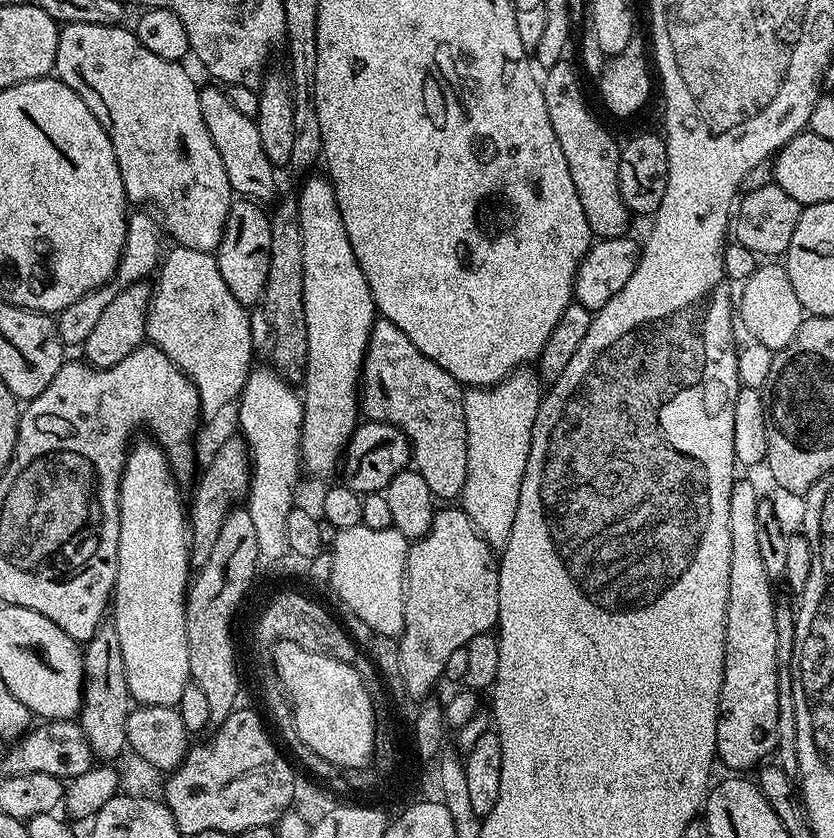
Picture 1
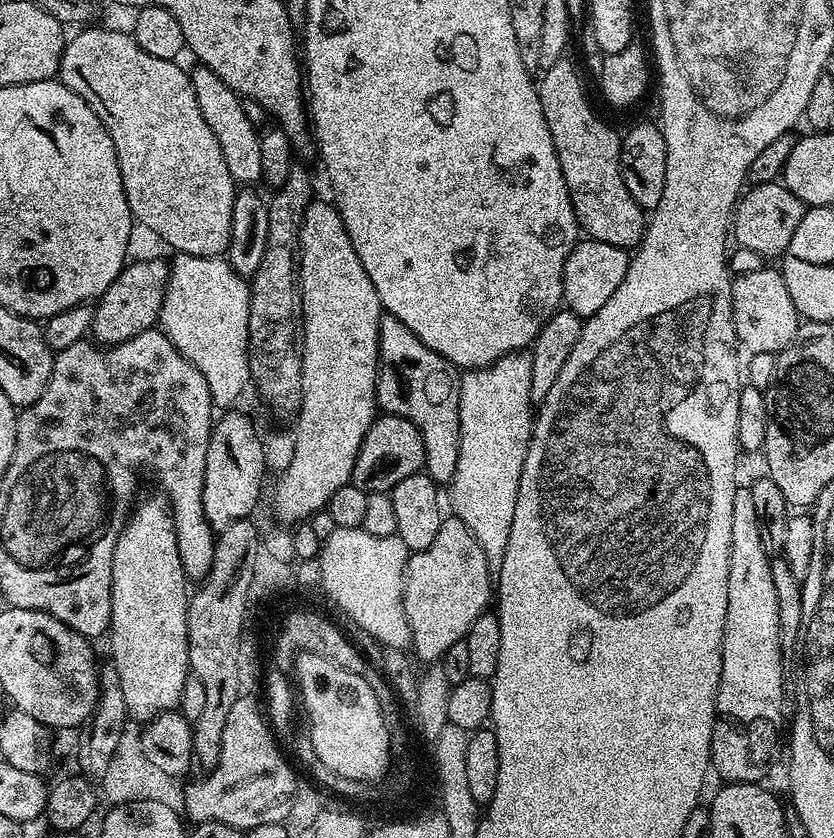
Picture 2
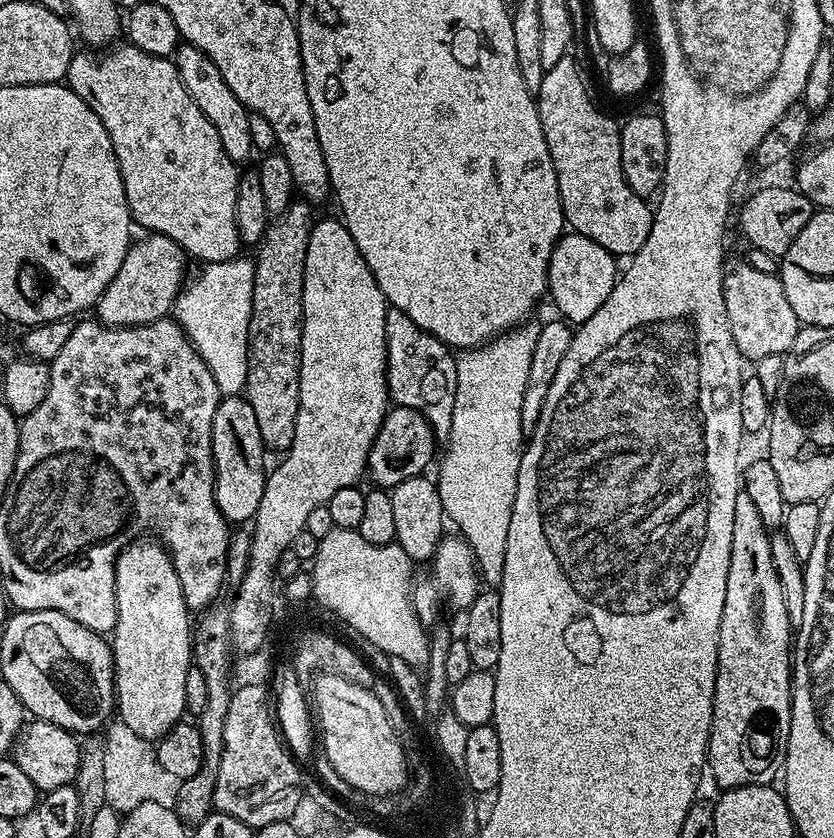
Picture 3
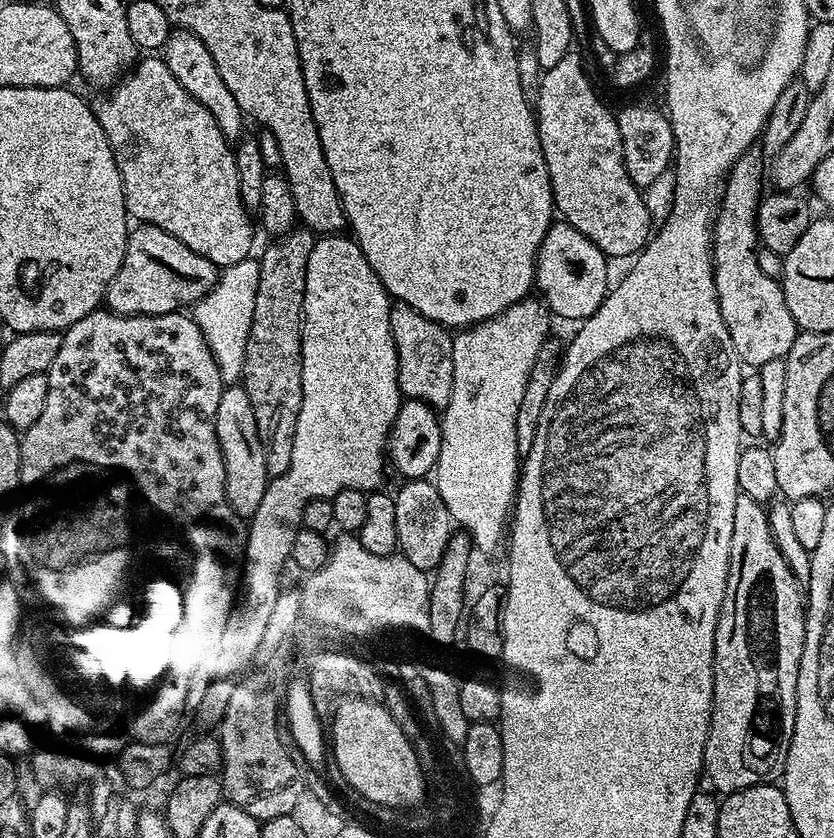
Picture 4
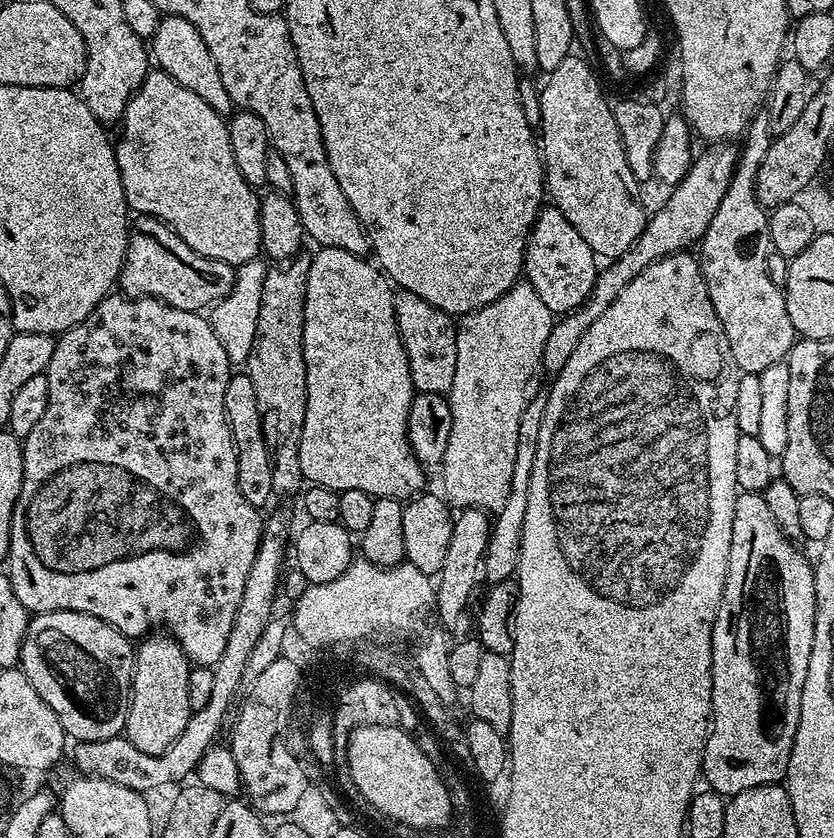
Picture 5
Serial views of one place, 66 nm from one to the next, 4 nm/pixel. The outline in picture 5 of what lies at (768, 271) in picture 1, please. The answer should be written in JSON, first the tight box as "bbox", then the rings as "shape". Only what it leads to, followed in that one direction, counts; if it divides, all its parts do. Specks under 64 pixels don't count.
{"bbox":[698,111,798,374],"shape":[[[757,111],[743,137],[744,148],[742,144],[726,194],[722,194],[722,202],[718,202],[718,210],[714,210],[714,218],[710,218],[710,226],[698,245],[710,302],[714,302],[726,338],[730,338],[730,354],[734,354],[734,362],[744,374],[759,374],[766,366],[784,360],[798,339],[790,314],[786,314],[781,285],[774,283],[768,273],[768,253],[772,248],[769,213],[756,197],[758,166],[762,166],[762,158],[766,158],[773,139],[767,111]]]}

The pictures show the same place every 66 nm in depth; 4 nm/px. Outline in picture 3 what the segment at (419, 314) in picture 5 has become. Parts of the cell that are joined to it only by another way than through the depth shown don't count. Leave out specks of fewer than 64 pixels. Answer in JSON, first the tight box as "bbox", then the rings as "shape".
{"bbox":[386,307,456,441],"shape":[[[389,307],[386,314],[386,354],[388,355],[388,395],[393,405],[410,410],[418,410],[430,422],[437,441],[447,441],[450,434],[450,422],[454,422],[454,398],[456,397],[456,356],[453,349],[444,344],[434,334],[422,330],[402,310]]]}

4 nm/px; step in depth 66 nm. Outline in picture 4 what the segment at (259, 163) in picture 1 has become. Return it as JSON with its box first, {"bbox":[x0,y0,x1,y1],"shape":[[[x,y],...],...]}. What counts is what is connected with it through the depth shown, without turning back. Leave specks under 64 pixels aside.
{"bbox":[162,30,246,142],"shape":[[[174,30],[166,38],[162,59],[166,62],[170,74],[178,78],[182,90],[186,90],[186,94],[193,96],[202,106],[206,106],[206,110],[210,110],[214,122],[218,122],[222,134],[229,142],[239,141],[245,135],[246,117],[242,106],[238,106],[238,101],[234,98],[234,94],[230,94],[226,82],[222,82],[222,74],[218,74],[218,66],[210,50],[206,50],[202,38],[198,38],[193,32]]]}

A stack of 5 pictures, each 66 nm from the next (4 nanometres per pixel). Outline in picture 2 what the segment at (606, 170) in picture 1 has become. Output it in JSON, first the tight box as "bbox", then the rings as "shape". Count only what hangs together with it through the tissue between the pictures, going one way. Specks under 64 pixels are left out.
{"bbox":[538,58,646,250],"shape":[[[562,58],[558,62],[554,62],[554,66],[543,69],[542,75],[538,80],[538,91],[540,93],[540,101],[542,102],[542,114],[546,114],[546,126],[550,126],[550,138],[554,138],[554,150],[558,154],[558,162],[562,166],[562,178],[566,178],[566,190],[570,194],[570,202],[574,206],[574,214],[576,221],[580,223],[581,233],[589,240],[597,240],[598,242],[606,242],[610,246],[618,246],[625,250],[632,250],[643,241],[644,230],[646,227],[646,212],[638,206],[638,202],[634,202],[634,198],[630,198],[630,190],[626,190],[626,182],[622,182],[622,170],[620,169],[620,141],[621,137],[616,136],[616,132],[604,120],[596,117],[596,112],[592,109],[592,104],[588,101],[588,96],[584,93],[584,84],[580,81],[580,76],[576,73],[574,65],[568,61],[568,58]]]}

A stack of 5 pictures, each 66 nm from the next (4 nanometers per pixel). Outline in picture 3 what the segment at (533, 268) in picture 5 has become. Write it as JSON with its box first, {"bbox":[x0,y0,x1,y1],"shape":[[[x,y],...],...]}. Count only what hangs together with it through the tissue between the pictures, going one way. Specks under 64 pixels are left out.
{"bbox":[547,231,618,326],"shape":[[[573,231],[561,236],[550,254],[550,266],[548,267],[547,295],[550,300],[552,296],[553,306],[560,311],[557,313],[573,326],[579,326],[587,322],[600,309],[602,302],[606,302],[606,298],[610,298],[618,279],[616,264],[618,264],[617,257],[612,256],[606,250],[602,250],[602,246],[598,246],[598,242],[590,242],[590,238]]]}

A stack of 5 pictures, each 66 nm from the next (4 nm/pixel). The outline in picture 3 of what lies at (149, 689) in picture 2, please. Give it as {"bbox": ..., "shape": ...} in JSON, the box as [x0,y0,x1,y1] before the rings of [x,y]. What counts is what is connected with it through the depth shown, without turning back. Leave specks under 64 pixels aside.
{"bbox":[110,538,194,742],"shape":[[[137,538],[128,547],[122,549],[119,558],[116,560],[116,627],[110,636],[110,647],[112,650],[112,663],[116,670],[116,706],[118,720],[130,726],[134,733],[149,742],[159,741],[161,736],[165,736],[169,729],[175,724],[181,723],[182,717],[186,712],[186,674],[188,669],[193,667],[194,653],[192,651],[193,625],[188,624],[190,609],[184,600],[184,591],[180,585],[178,574],[172,565],[172,558],[168,555],[168,549],[163,544],[152,538]]]}

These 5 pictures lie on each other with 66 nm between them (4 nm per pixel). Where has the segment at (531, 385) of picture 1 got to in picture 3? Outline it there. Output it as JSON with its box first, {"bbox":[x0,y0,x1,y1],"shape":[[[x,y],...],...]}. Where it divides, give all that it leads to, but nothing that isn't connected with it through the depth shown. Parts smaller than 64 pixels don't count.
{"bbox":[435,322,540,589],"shape":[[[525,322],[507,332],[493,336],[487,344],[461,351],[456,356],[456,397],[454,422],[450,422],[448,449],[440,464],[440,476],[435,477],[436,489],[442,498],[444,515],[456,523],[455,531],[464,537],[476,559],[478,576],[489,589],[499,589],[502,570],[506,566],[506,537],[510,534],[510,514],[514,494],[518,490],[520,454],[526,444],[522,434],[522,394],[526,394],[526,377],[530,375],[530,357],[534,342],[538,342],[540,324]]]}

